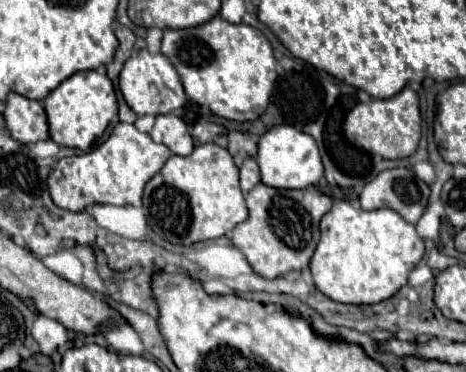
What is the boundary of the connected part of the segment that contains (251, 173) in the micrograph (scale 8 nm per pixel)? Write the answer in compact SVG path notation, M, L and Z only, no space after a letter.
M246 158L244 164L240 166L240 188L246 194L252 186L256 186L260 182L260 170L254 158Z

